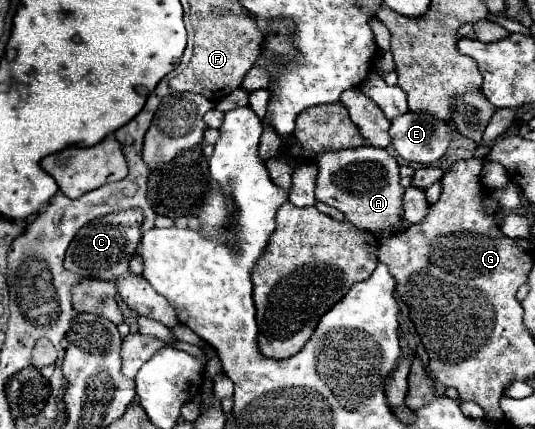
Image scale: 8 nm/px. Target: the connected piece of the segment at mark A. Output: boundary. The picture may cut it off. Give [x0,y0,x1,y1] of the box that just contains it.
[316,146,402,232]

